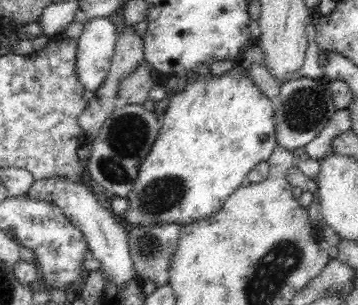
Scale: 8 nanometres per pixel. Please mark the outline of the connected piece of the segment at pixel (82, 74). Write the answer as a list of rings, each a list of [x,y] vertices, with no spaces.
[[[109,17],[85,21],[77,44],[77,78],[84,90],[97,90],[110,69],[118,40],[117,28]]]

